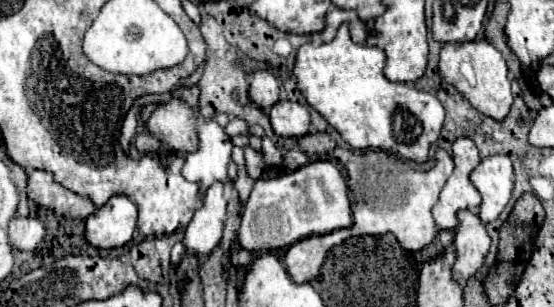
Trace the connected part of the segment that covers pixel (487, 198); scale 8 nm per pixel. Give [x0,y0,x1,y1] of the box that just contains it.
[470,156,514,224]

